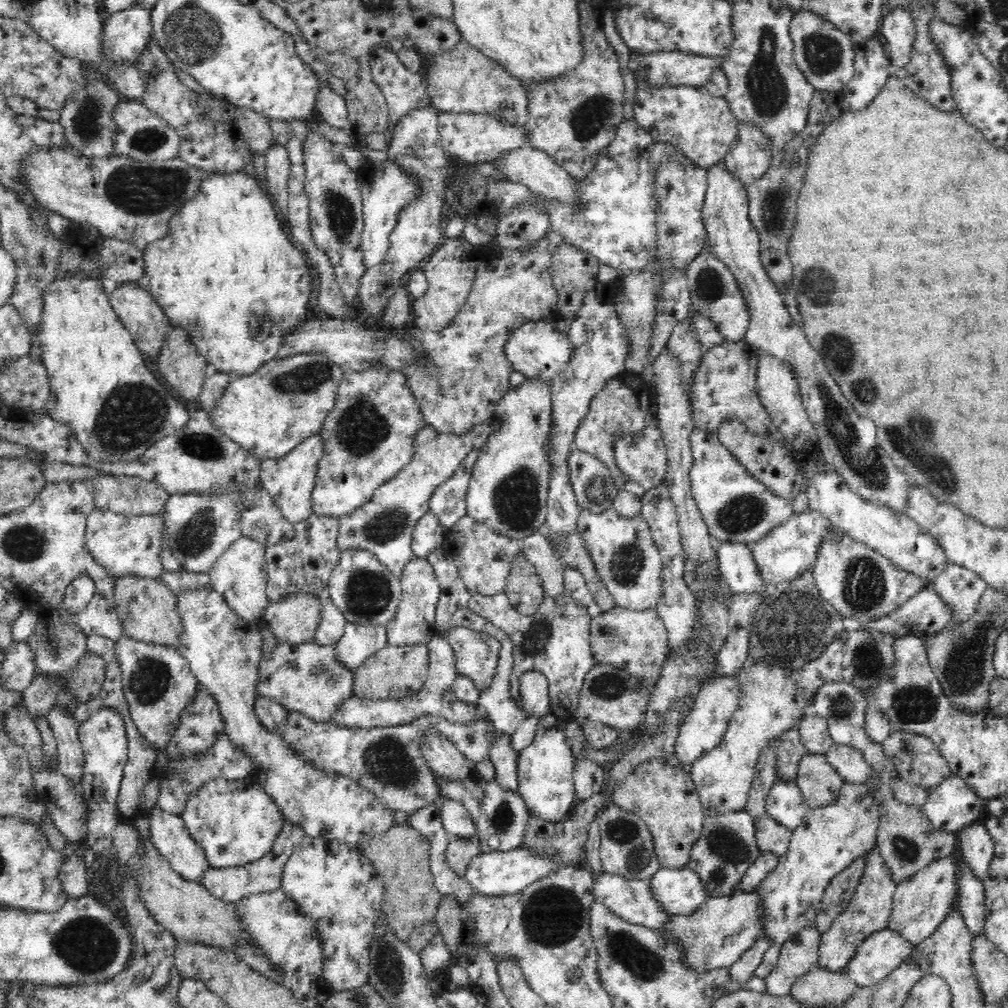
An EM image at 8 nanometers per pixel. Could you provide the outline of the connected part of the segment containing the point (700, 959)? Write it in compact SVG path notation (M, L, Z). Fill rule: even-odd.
M742 892L732 896L706 898L704 904L692 914L669 916L660 926L663 938L671 940L677 948L681 963L696 974L730 968L756 944L761 933L760 899L753 893Z

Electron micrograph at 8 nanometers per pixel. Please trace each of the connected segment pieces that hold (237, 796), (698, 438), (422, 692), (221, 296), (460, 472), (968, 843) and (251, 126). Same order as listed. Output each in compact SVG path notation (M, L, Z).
M212 778L190 792L179 815L212 868L246 864L260 858L272 846L285 819L276 800L259 783L227 778Z
M695 429L689 436L689 448L693 456L689 470L691 491L701 518L710 531L714 548L717 549L724 542L751 546L792 516L792 502L777 498L752 478L714 432Z
M446 632L436 633L428 641L427 647L429 648L429 674L424 686L416 694L397 699L369 699L360 693L352 693L335 706L333 712L329 714L328 721L338 727L370 729L410 723L426 713L438 713L438 716L444 715L450 721L467 721L472 717L486 717L477 714L474 705L469 706L457 699L454 692L454 682L459 676L457 658Z
M242 169L233 171L210 171L197 184L197 191L185 200L180 208L172 213L167 220L167 233L158 240L152 241L143 250L144 280L152 297L158 302L168 318L170 325L183 326L191 334L192 343L196 343L199 352L207 359L211 370L234 371L240 373L251 373L268 361L276 359L276 353L281 348L281 336L290 332L294 326L307 321L307 310L310 298L314 297L306 265L307 257L302 249L291 240L286 223L278 216L278 208L270 197L270 192L265 188L264 182L258 176L244 172Z
M480 449L472 450L458 467L456 474L434 492L430 510L440 515L442 523L454 527L465 516L465 494L471 481L472 468L478 462Z
M975 820L956 834L962 855L970 861L974 873L980 875L983 880L995 851L995 841L986 820Z
M234 106L232 124L238 133L246 139L255 155L263 155L267 150L270 150L273 144L277 143L274 129L272 129L268 117L250 106Z

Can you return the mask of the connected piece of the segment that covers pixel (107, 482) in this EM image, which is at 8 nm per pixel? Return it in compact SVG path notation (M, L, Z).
M100 473L84 479L83 482L92 491L96 509L111 510L112 512L125 515L165 511L168 498L171 496L160 483L149 481L139 476Z

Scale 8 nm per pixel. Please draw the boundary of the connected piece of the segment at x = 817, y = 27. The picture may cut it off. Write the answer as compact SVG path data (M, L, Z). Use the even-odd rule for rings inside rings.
M804 9L793 11L789 33L796 63L815 90L836 92L849 84L855 73L854 53L857 47L850 35L842 32L828 17Z

